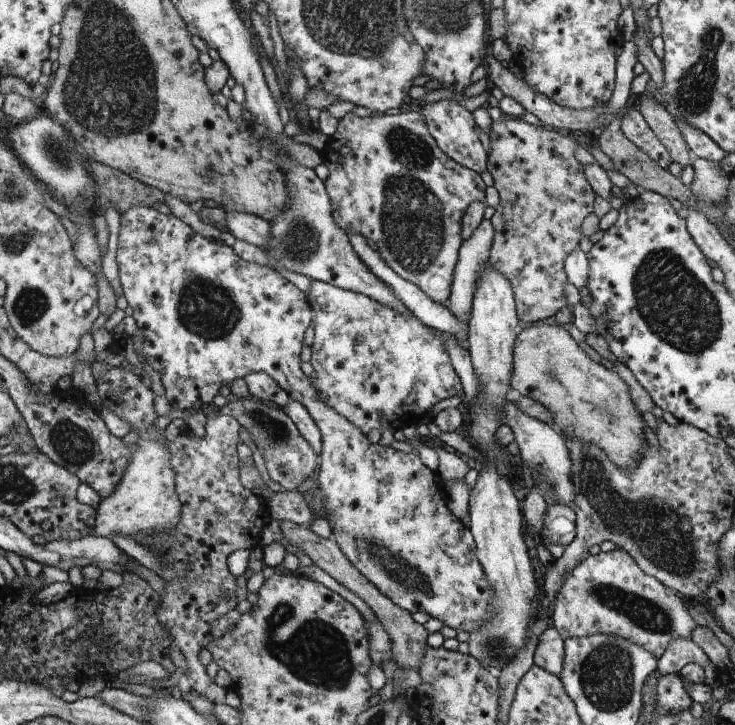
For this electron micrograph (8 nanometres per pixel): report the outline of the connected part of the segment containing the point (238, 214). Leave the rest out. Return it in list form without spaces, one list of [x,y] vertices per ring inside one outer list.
[[[244,211],[226,212],[223,222],[228,227],[236,239],[245,240],[250,244],[255,244],[260,248],[267,249],[269,240],[269,222],[262,217],[245,213]]]

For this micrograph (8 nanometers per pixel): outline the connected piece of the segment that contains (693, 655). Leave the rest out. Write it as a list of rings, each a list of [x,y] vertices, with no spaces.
[[[678,639],[669,645],[656,662],[656,670],[651,676],[679,673],[688,663],[706,667],[711,663],[710,657],[692,640]]]

